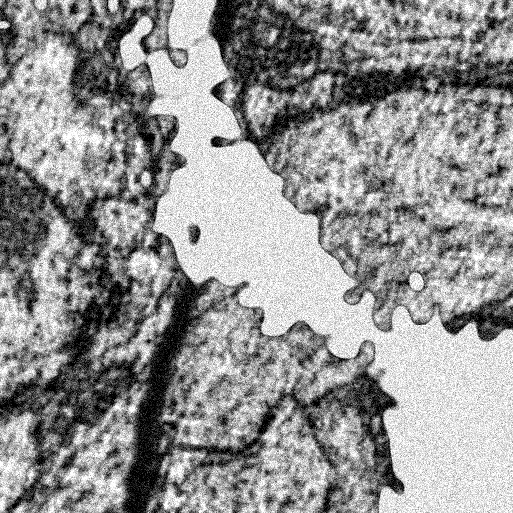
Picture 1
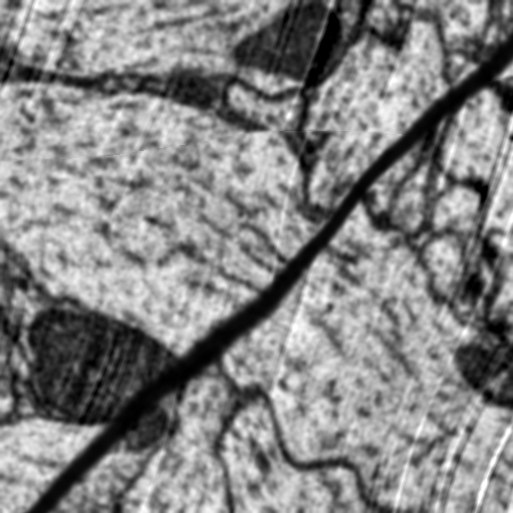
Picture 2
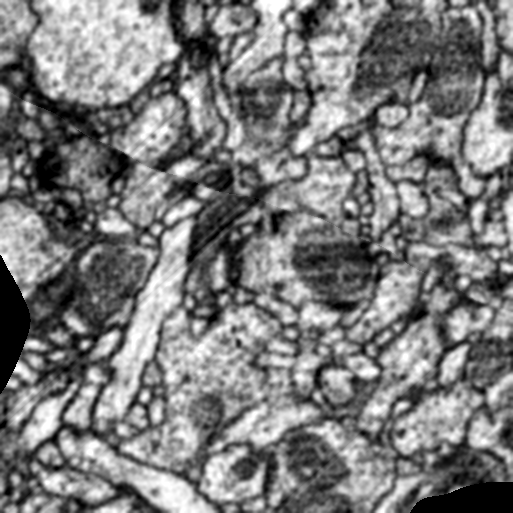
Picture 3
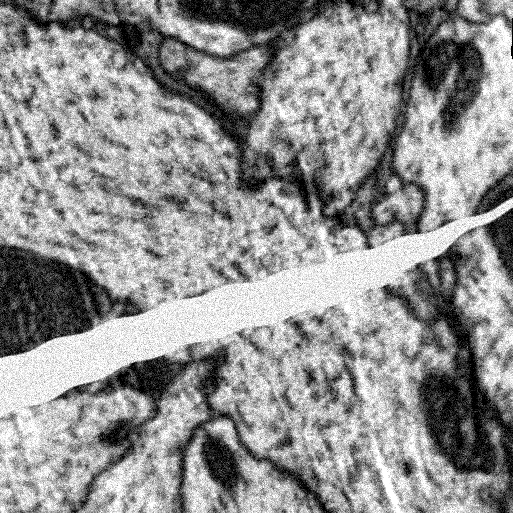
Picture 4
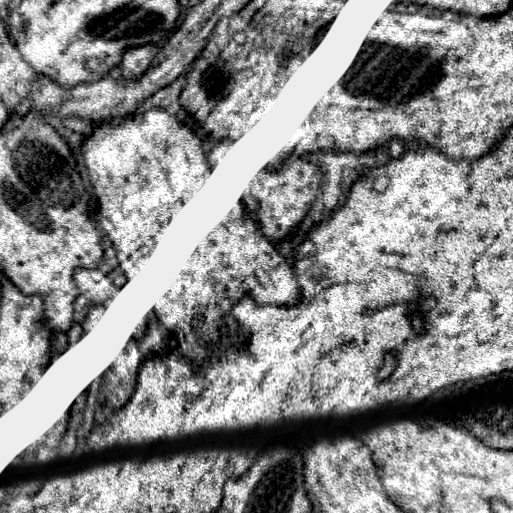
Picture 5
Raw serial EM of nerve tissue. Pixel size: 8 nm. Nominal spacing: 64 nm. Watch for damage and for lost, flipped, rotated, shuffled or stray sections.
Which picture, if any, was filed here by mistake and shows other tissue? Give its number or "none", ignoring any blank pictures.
3

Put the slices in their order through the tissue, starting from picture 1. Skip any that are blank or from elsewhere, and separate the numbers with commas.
1, 2, 4, 5

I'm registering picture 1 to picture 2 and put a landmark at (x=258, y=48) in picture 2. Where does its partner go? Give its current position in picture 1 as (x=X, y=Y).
(x=299, y=39)

